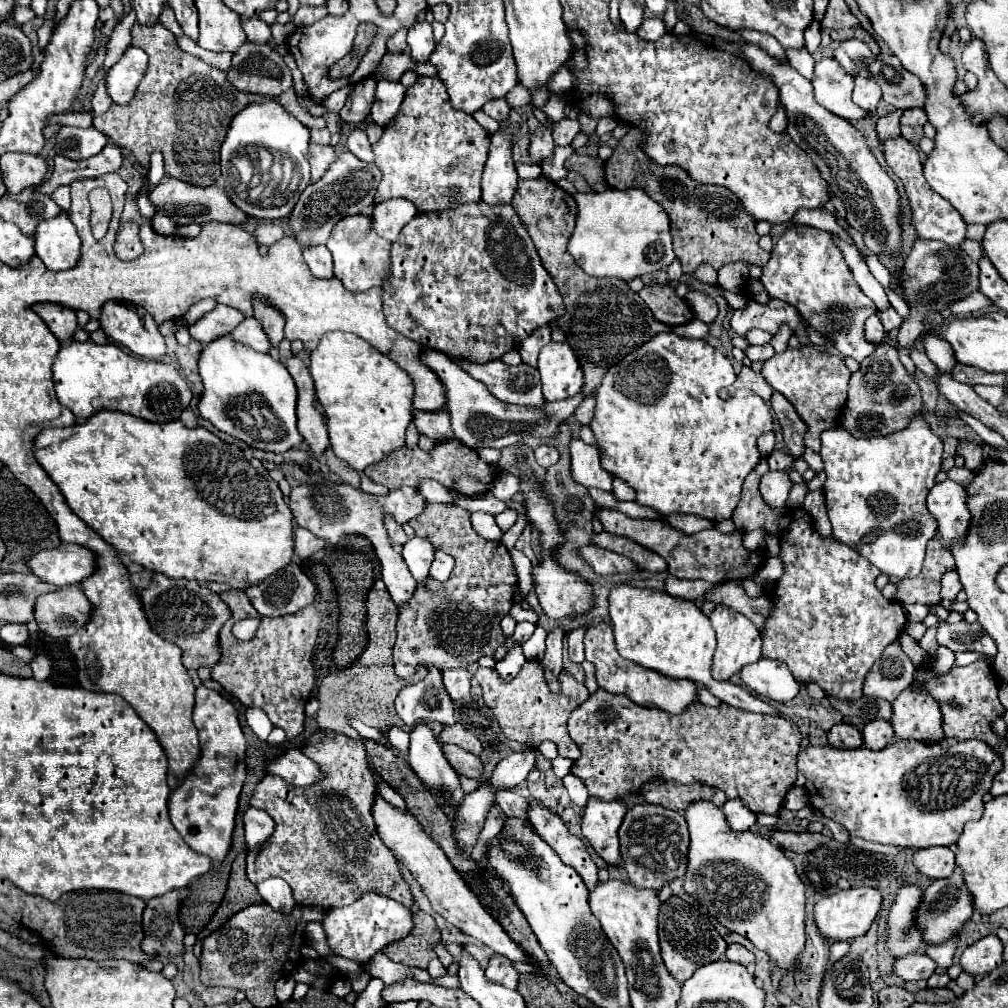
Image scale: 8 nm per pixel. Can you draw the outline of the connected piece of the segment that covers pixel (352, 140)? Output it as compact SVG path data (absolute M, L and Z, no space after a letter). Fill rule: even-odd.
M356 130L348 136L348 150L360 158L362 162L374 162L374 152L372 152L372 146L366 138L366 134L362 130Z

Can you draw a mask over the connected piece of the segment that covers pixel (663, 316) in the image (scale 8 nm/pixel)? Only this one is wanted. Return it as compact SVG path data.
M644 286L638 294L652 310L654 318L658 318L658 322L678 326L692 318L688 304L674 294L672 286Z

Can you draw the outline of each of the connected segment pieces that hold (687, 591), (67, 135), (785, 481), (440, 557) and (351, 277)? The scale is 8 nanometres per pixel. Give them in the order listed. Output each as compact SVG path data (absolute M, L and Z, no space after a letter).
M668 576L668 580L666 580L666 592L668 594L682 598L682 600L692 600L692 602L702 602L704 592L712 586L714 584L710 584L706 580L680 580L674 576Z
M62 126L54 150L60 156L66 156L70 160L84 160L94 154L98 154L104 146L108 144L106 134L98 132L96 128L72 128L72 126Z
M766 472L760 480L760 494L770 508L784 508L792 488L788 472Z
M434 550L434 562L430 566L430 576L440 582L446 582L452 574L452 568L454 568L454 558L442 550Z
M370 214L346 216L334 226L326 242L326 248L332 252L332 258L334 258L334 276L342 280L342 284L352 292L364 292L374 286L382 286L384 278L390 276L392 242L386 242L384 238L374 234L372 226L374 224L372 224Z

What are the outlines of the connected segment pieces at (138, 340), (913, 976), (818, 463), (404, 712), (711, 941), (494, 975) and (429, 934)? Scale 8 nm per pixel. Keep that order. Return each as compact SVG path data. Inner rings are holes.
M106 302L98 322L106 336L142 358L160 360L166 352L166 342L158 324L140 306L130 306L128 302Z
M906 954L906 958L892 960L892 972L906 982L930 978L936 970L936 962L926 958L926 954Z
M804 450L804 460L808 462L808 466L814 470L814 472L820 472L820 470L824 470L824 464L822 464L822 458L820 458L820 454L816 454L816 452L812 452L812 450Z
M432 668L422 682L402 688L396 698L396 712L410 728L422 722L440 722L442 726L452 726L456 722L454 704L444 690L442 672Z
M670 896L666 902L662 902L658 926L660 926L658 934L660 934L660 948L662 948L664 964L678 982L688 980L700 966L724 958L728 944L718 934L710 918L678 896Z
M496 954L496 956L490 960L490 964L488 964L488 968L486 968L486 978L488 978L490 982L502 984L502 986L506 986L506 988L516 988L516 984L518 984L518 972L514 970L512 962L510 962L508 958L500 956L500 954Z
M422 910L414 912L414 928L404 938L384 950L384 954L404 966L426 968L428 960L436 958L432 946L440 940L440 928L434 918Z

